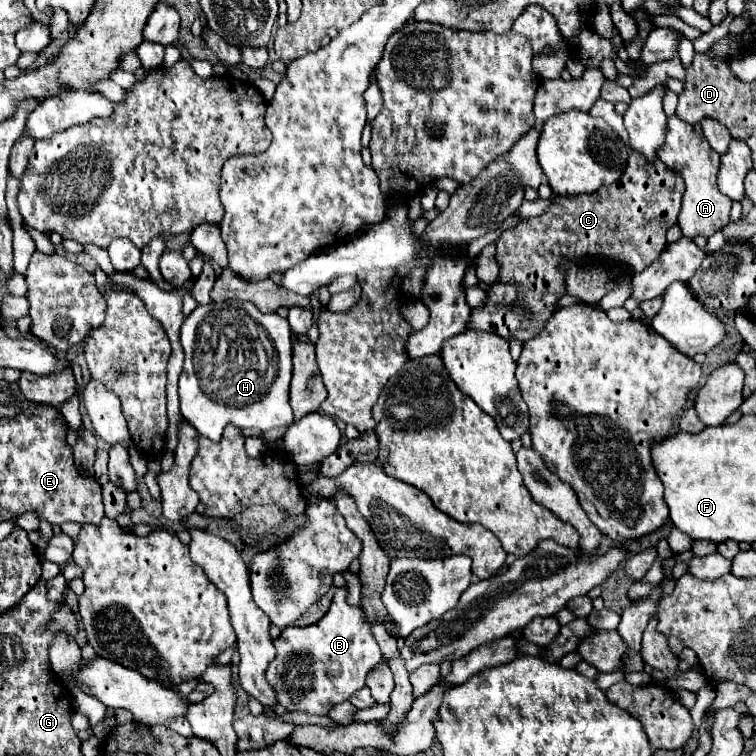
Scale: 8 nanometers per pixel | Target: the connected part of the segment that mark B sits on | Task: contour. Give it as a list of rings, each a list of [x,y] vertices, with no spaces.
[[[344,588],[336,590],[332,606],[320,622],[310,624],[310,626],[302,626],[302,628],[288,626],[274,640],[278,654],[272,660],[272,664],[268,666],[268,682],[274,686],[278,702],[282,706],[286,706],[288,710],[302,710],[308,714],[326,716],[334,704],[346,702],[352,692],[360,690],[364,686],[366,674],[380,662],[382,654],[380,654],[380,648],[378,648],[378,644],[370,632],[370,626],[364,622],[362,608],[360,606],[348,606],[346,594],[348,594],[348,590],[344,590]]]

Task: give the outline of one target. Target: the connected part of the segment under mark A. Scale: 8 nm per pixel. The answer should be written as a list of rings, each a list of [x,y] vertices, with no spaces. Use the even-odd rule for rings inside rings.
[[[670,116],[666,126],[666,142],[658,148],[658,158],[670,170],[678,172],[686,182],[686,192],[682,198],[682,210],[678,218],[684,236],[694,238],[700,234],[708,238],[730,222],[728,216],[732,200],[728,200],[728,196],[724,196],[716,184],[716,176],[720,170],[720,156],[712,152],[710,144],[704,140],[702,134],[698,134],[690,124],[684,124],[678,116]]]

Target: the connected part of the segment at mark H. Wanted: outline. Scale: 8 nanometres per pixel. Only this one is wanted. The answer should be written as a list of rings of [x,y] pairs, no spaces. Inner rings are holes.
[[[210,302],[208,306],[198,306],[184,320],[180,344],[186,356],[180,374],[180,410],[184,420],[188,420],[200,436],[216,442],[228,422],[242,430],[270,430],[292,424],[292,408],[288,404],[292,330],[286,318],[276,312],[264,314],[252,302]],[[224,326],[234,326],[238,338],[230,344],[228,358],[216,364],[216,346],[212,346],[212,338],[218,338]]]

